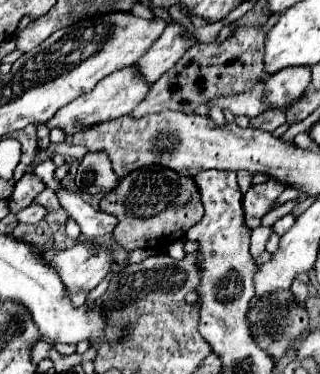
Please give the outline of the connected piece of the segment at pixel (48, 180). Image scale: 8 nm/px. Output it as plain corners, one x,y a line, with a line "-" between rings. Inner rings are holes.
51,159
39,163
35,169
35,175
45,183
45,187
49,187
51,191
59,191
61,181
55,177
55,163

